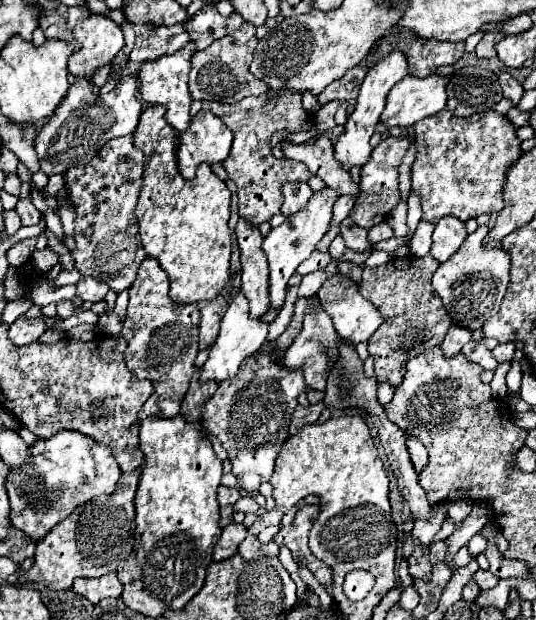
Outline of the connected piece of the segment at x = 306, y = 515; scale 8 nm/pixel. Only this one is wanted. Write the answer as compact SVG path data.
M303 505L295 517L295 521L287 527L281 527L281 531L275 537L275 543L287 545L293 553L293 559L305 567L309 567L313 571L313 575L321 581L323 587L331 585L331 569L319 561L311 549L307 547L307 537L309 537L309 529L313 525L313 521L319 515L319 505Z

